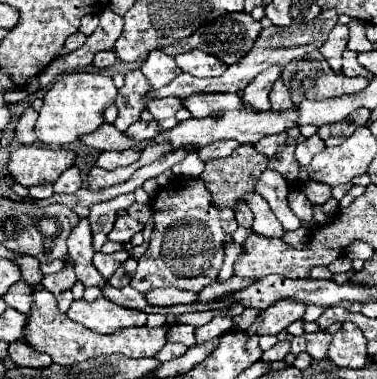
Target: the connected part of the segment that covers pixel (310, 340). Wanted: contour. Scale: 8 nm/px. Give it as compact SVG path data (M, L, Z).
M319 330L315 334L303 334L303 336L307 340L307 354L311 358L315 358L315 360L327 358L327 348L329 348L329 344L333 340L333 334Z

